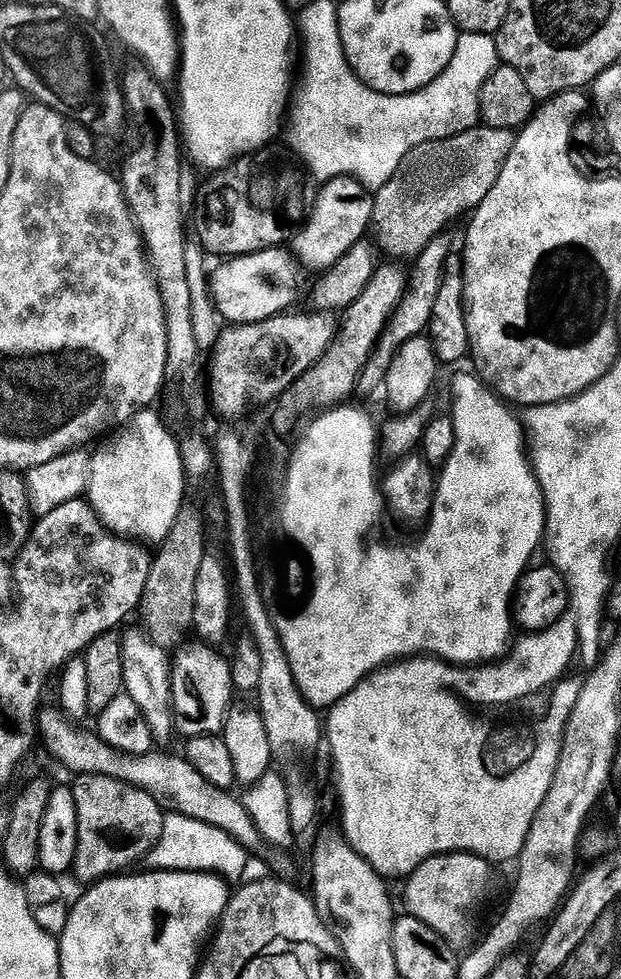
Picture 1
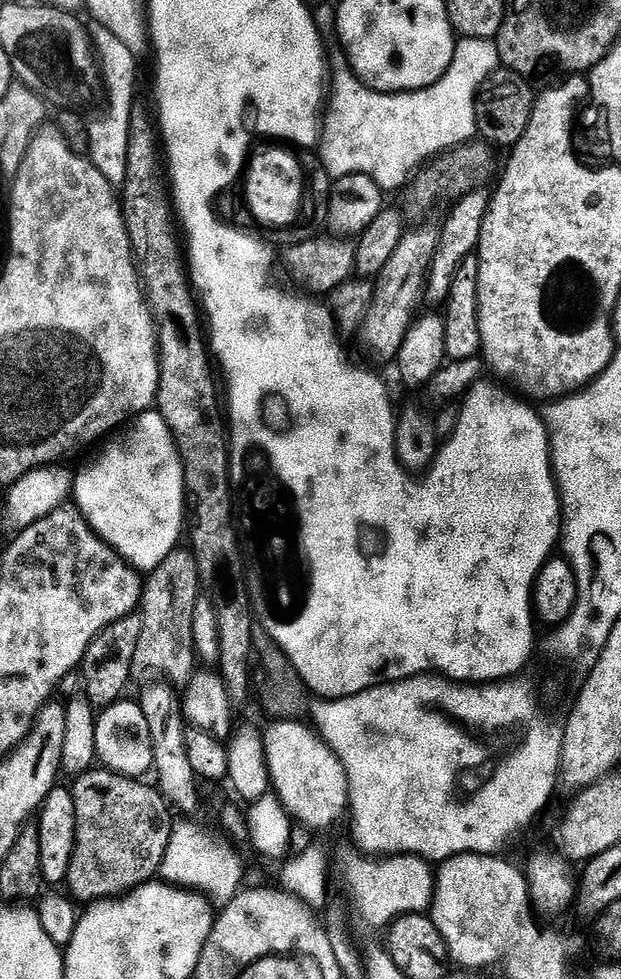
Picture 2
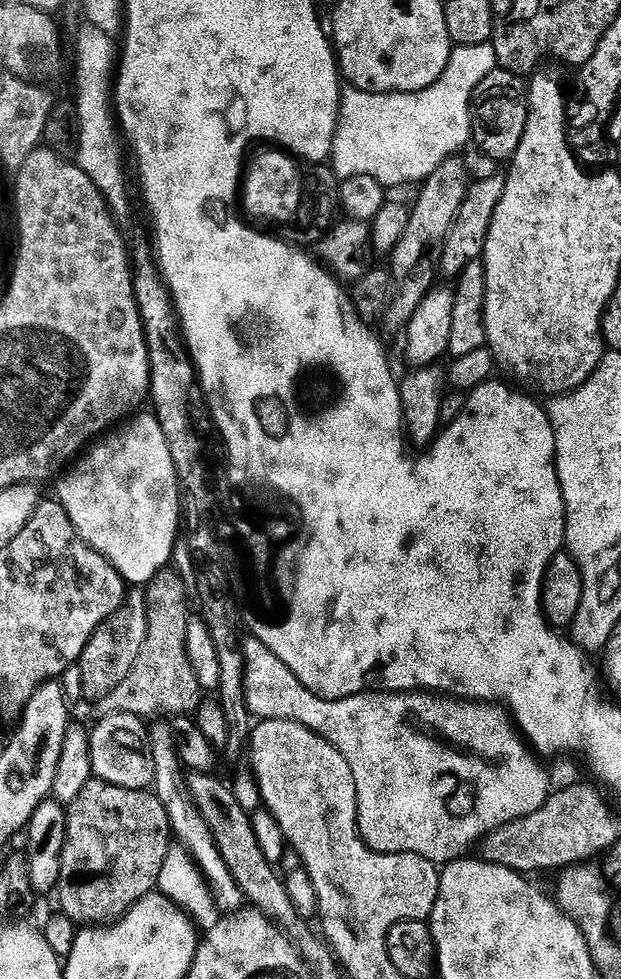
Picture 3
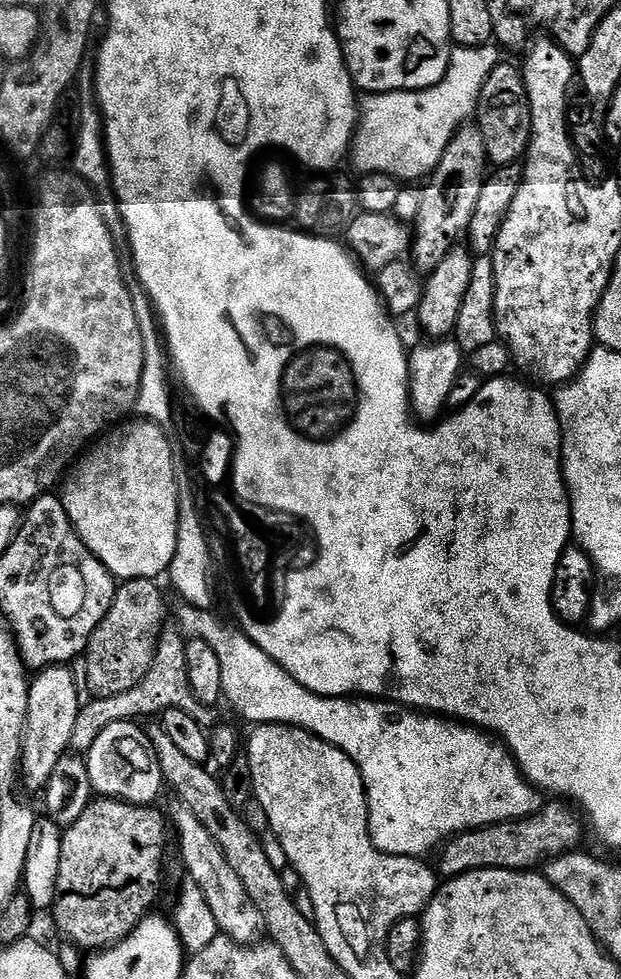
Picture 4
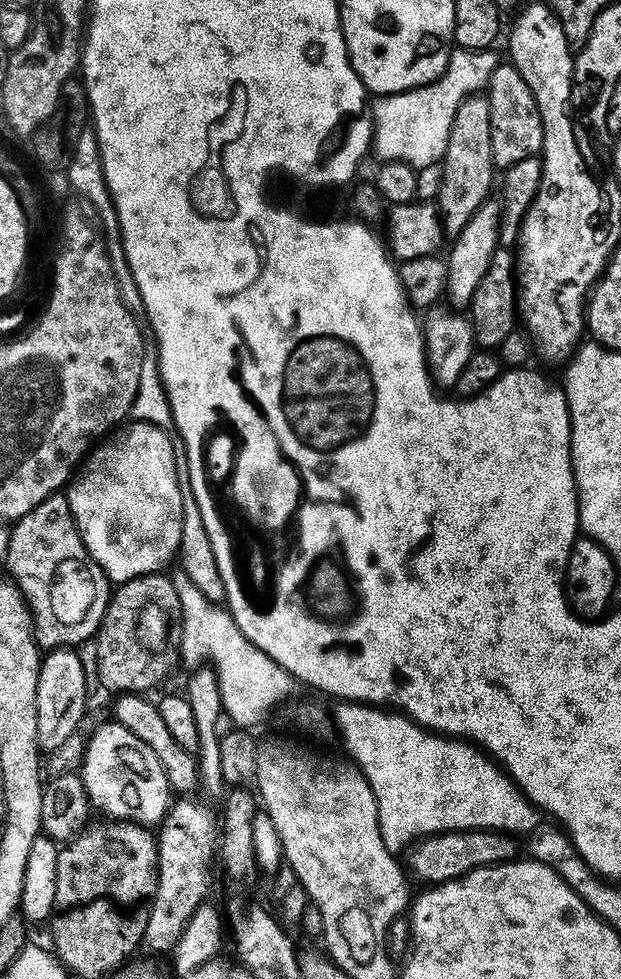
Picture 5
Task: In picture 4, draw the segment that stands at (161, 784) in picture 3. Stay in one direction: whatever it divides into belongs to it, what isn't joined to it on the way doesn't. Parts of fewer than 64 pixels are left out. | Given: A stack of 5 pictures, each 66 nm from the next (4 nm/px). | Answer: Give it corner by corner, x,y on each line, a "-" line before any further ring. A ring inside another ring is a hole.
175,801
175,804
168,809
168,818
178,832
180,840
180,854
190,874
189,879
203,892
204,900
210,906
210,912
216,922
217,929
228,939
249,947
257,943
267,931
265,918
262,912
252,904
247,896
238,874
227,863
216,841
212,838
207,828
203,826
187,805
182,801

